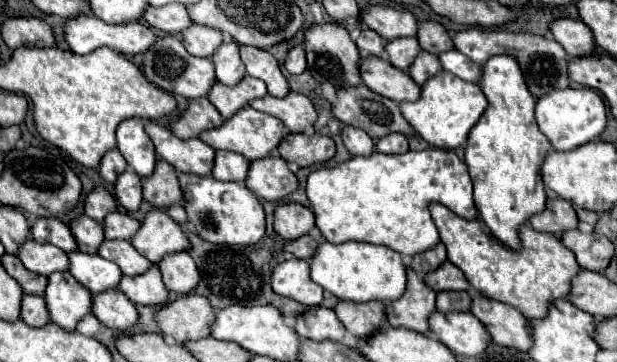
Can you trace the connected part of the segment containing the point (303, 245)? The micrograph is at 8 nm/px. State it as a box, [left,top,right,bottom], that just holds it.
[282,234,318,260]

